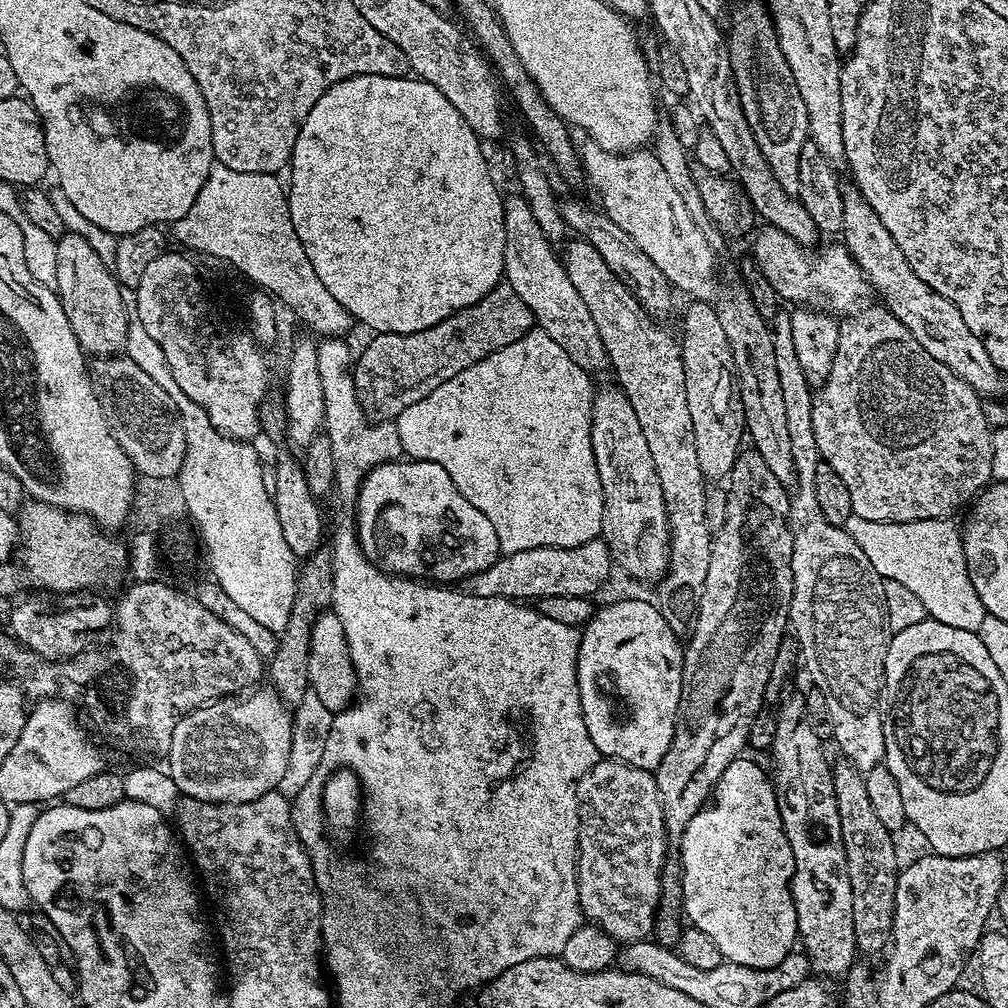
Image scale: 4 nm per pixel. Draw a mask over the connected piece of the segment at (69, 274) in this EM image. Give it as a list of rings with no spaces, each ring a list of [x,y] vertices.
[[[65,231],[56,241],[56,270],[54,291],[60,297],[60,305],[85,353],[96,358],[123,353],[127,346],[128,316],[122,302],[121,283],[113,269],[103,264],[86,238]]]

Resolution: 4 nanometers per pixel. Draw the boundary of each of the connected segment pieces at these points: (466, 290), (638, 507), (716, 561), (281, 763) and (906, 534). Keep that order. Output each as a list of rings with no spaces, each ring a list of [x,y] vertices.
[[[407,75],[355,76],[330,86],[330,90],[326,90],[326,94],[322,94],[322,98],[314,102],[314,110],[306,114],[306,122],[302,122],[298,142],[294,142],[290,165],[292,181],[287,181],[286,184],[290,218],[294,222],[298,242],[306,246],[306,258],[310,258],[314,274],[322,278],[326,290],[330,290],[330,294],[338,298],[338,302],[351,314],[353,321],[360,323],[361,320],[366,327],[373,328],[371,331],[376,334],[414,334],[418,330],[426,330],[450,318],[458,310],[486,298],[486,294],[490,294],[490,290],[501,283],[504,274],[504,202],[502,192],[496,189],[496,180],[488,169],[488,160],[484,157],[485,145],[474,134],[474,130],[470,130],[466,118],[462,118],[462,114],[458,114],[458,110],[450,106],[450,101],[446,94],[442,94],[442,90],[419,78],[408,79]]]
[[[609,382],[595,389],[592,394],[592,445],[594,458],[598,466],[598,478],[602,478],[602,526],[600,536],[612,552],[612,559],[621,568],[625,568],[631,576],[638,576],[645,582],[659,581],[668,568],[668,515],[666,514],[666,498],[662,498],[662,482],[658,482],[658,470],[654,466],[654,458],[650,458],[650,446],[646,446],[646,434],[642,434],[642,426],[638,422],[638,414],[634,414],[634,406],[630,406],[630,398],[615,383]]]
[[[755,450],[741,451],[740,457],[734,462],[732,475],[726,484],[728,490],[728,501],[726,502],[726,522],[722,530],[714,533],[712,538],[712,549],[710,550],[710,570],[706,570],[706,586],[702,586],[700,595],[700,605],[696,607],[696,622],[690,630],[690,635],[686,640],[684,649],[684,669],[682,670],[682,698],[678,706],[678,718],[676,719],[676,729],[674,738],[670,742],[670,750],[666,750],[666,758],[656,767],[654,773],[658,782],[660,797],[664,802],[664,821],[669,833],[673,837],[679,838],[684,833],[684,828],[690,826],[690,818],[698,814],[705,804],[709,803],[710,797],[716,791],[716,783],[722,778],[726,766],[734,762],[743,752],[748,744],[750,726],[757,723],[760,707],[764,704],[764,696],[769,695],[768,683],[772,677],[772,667],[774,658],[781,655],[780,643],[784,640],[784,631],[787,633],[790,628],[788,615],[792,605],[792,591],[794,590],[794,578],[792,577],[792,555],[794,554],[794,542],[792,541],[792,527],[788,521],[788,502],[790,499],[789,489],[778,478],[774,478],[774,473],[766,467],[766,461],[762,454]]]
[[[253,686],[234,696],[221,696],[181,716],[172,731],[172,740],[166,746],[166,771],[172,775],[181,797],[206,800],[212,804],[241,804],[281,787],[284,775],[290,771],[287,759],[290,755],[293,709],[276,693],[275,688],[260,687]]]
[[[852,515],[844,529],[858,542],[862,554],[870,558],[870,566],[883,580],[902,582],[915,594],[931,619],[958,630],[979,633],[986,615],[982,598],[974,591],[966,570],[966,554],[962,550],[961,529],[947,519],[918,522],[870,522],[870,518]]]

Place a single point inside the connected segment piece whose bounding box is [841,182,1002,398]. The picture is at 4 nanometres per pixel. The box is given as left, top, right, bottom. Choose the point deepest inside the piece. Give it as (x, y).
(931, 317)

